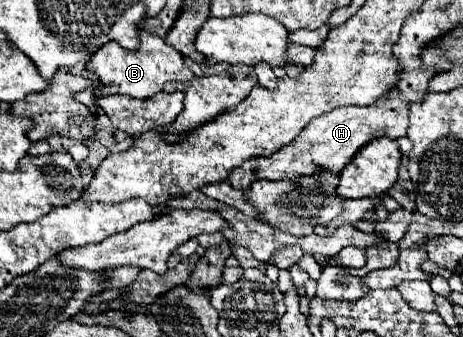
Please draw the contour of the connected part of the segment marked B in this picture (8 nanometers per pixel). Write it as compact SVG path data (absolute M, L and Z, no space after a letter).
M140 30L138 36L140 36L138 50L126 50L118 46L118 42L108 42L100 50L96 50L94 56L90 58L90 68L94 70L94 74L100 78L102 84L110 86L100 90L102 96L126 94L132 98L150 98L156 92L160 92L168 80L188 82L194 78L192 70L182 62L182 54L178 54L178 50L168 46L160 36L154 36L144 30Z

